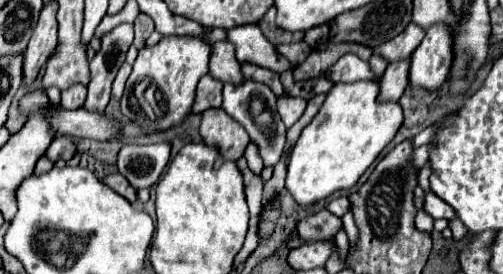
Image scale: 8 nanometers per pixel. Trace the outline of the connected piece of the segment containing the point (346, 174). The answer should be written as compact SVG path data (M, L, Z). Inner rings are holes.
M376 81L336 83L318 115L302 129L292 149L286 177L286 189L300 207L310 207L334 191L354 187L380 151L394 139L402 125L402 109L398 103L378 105L376 95Z

